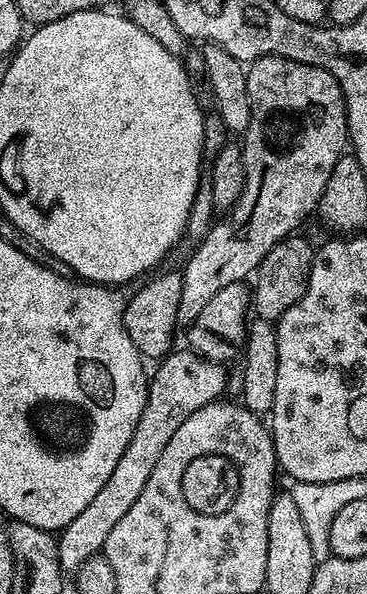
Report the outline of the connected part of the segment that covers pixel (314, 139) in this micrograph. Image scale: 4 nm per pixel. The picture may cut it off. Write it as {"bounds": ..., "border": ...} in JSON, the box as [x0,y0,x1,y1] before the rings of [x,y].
{"bounds":[178,57,348,323],"border":[[[261,57],[259,61],[249,62],[246,78],[248,99],[252,103],[252,119],[241,142],[242,162],[246,172],[244,191],[229,214],[231,217],[226,229],[230,237],[208,234],[199,243],[198,250],[187,259],[186,269],[181,270],[178,320],[182,323],[197,321],[200,311],[204,311],[208,299],[212,299],[216,291],[237,281],[245,282],[251,275],[257,274],[258,264],[264,255],[268,255],[268,251],[272,251],[272,247],[276,247],[280,241],[285,241],[295,231],[301,230],[298,228],[317,210],[336,161],[348,149],[346,100],[338,81],[327,69],[306,61],[291,61],[288,57]]]}

